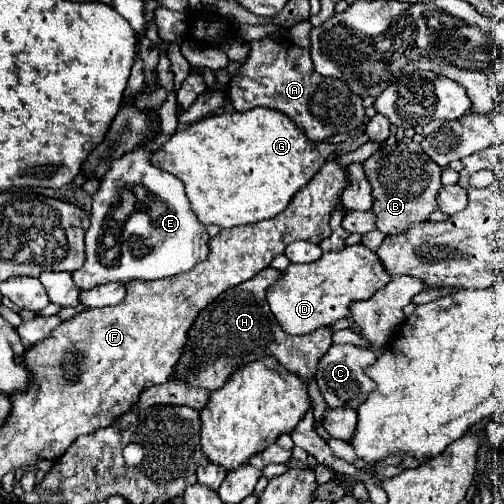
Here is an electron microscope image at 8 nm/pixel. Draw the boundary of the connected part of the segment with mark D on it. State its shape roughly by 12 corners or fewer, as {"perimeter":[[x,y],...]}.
{"perimeter":[[357,243],[291,263],[267,303],[285,333],[349,317],[389,279]]}

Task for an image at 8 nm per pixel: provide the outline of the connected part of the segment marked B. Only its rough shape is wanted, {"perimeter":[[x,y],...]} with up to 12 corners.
{"perimeter":[[385,141],[365,163],[376,229],[437,211],[441,167],[421,145]]}

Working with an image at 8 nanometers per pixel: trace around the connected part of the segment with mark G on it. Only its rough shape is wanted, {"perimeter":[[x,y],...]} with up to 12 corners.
{"perimeter":[[279,111],[205,117],[151,163],[203,225],[271,219],[331,155]]}

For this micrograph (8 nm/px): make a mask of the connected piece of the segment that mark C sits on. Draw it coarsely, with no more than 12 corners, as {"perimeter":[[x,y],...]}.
{"perimeter":[[331,345],[315,375],[327,407],[355,409],[373,391],[377,355]]}

